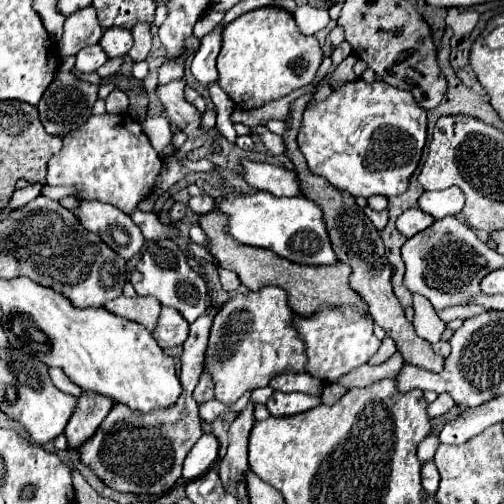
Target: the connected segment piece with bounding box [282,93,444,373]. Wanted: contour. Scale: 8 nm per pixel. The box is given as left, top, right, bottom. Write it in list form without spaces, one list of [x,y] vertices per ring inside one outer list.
[[[314,93],[302,95],[290,105],[290,117],[286,119],[288,133],[282,137],[284,139],[284,155],[294,165],[296,177],[300,181],[300,191],[304,193],[304,197],[312,199],[322,209],[322,219],[326,223],[328,237],[330,237],[330,243],[332,243],[332,249],[334,249],[338,261],[352,267],[352,273],[348,277],[350,287],[366,301],[368,311],[374,317],[376,325],[380,325],[386,331],[386,335],[396,341],[396,347],[398,347],[400,355],[404,357],[404,363],[416,365],[416,367],[422,367],[422,369],[428,369],[428,371],[434,371],[434,373],[442,371],[444,359],[432,351],[432,345],[428,341],[424,341],[422,337],[416,335],[412,323],[404,315],[404,307],[398,303],[398,299],[392,291],[392,283],[390,283],[392,267],[390,267],[390,263],[384,255],[384,243],[382,243],[376,227],[372,225],[372,221],[366,219],[364,211],[356,205],[356,199],[352,195],[348,195],[346,191],[336,191],[334,187],[328,187],[328,181],[320,179],[318,175],[312,175],[308,171],[306,163],[304,163],[304,155],[298,149],[296,135],[298,135],[298,129],[300,129],[300,123],[302,123],[302,111],[304,111],[304,107],[308,105],[308,101],[312,97],[314,97]]]

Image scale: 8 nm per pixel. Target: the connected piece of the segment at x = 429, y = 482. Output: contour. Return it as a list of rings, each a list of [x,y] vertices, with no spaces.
[[[426,461],[422,465],[422,487],[426,489],[428,495],[434,495],[436,493],[436,487],[438,487],[438,471],[436,471],[434,461]]]

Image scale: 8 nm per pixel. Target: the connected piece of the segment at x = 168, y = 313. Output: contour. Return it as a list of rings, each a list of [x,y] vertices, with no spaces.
[[[162,307],[158,325],[154,331],[154,339],[162,349],[166,347],[176,347],[182,345],[184,339],[188,337],[188,321],[172,307]]]

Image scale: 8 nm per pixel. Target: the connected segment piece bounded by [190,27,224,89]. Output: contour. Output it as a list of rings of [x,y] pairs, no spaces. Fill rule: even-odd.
[[[216,27],[202,39],[200,51],[194,55],[192,61],[192,75],[202,87],[210,87],[212,83],[218,81],[218,71],[216,71],[216,57],[220,53],[220,37],[222,37],[224,27]]]

